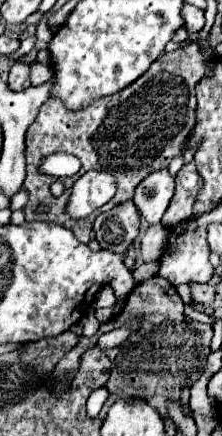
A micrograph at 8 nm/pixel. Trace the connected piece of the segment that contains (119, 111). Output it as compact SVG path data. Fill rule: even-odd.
M197 43L187 45L185 49L177 49L173 53L163 53L147 73L143 73L135 83L119 91L119 95L109 95L91 103L83 111L67 111L59 99L47 99L37 119L29 125L25 135L25 163L27 163L27 179L23 187L29 193L29 201L23 207L25 221L51 221L57 223L57 217L63 221L63 203L53 197L49 185L57 181L55 177L45 177L37 171L37 165L43 157L63 151L71 153L81 161L83 175L89 169L107 171L117 179L117 195L113 197L113 205L129 201L133 197L133 189L157 169L165 169L175 155L181 151L181 143L195 127L195 85L203 79L205 65L203 55ZM47 205L49 213L37 213L33 207Z

